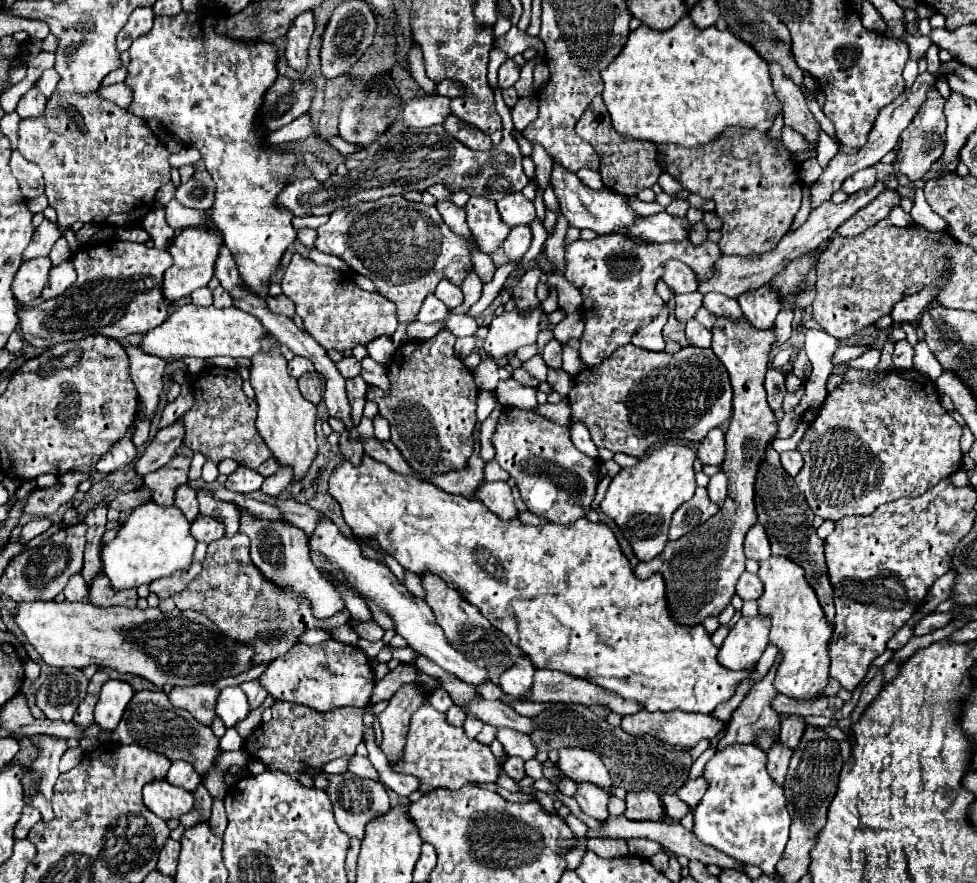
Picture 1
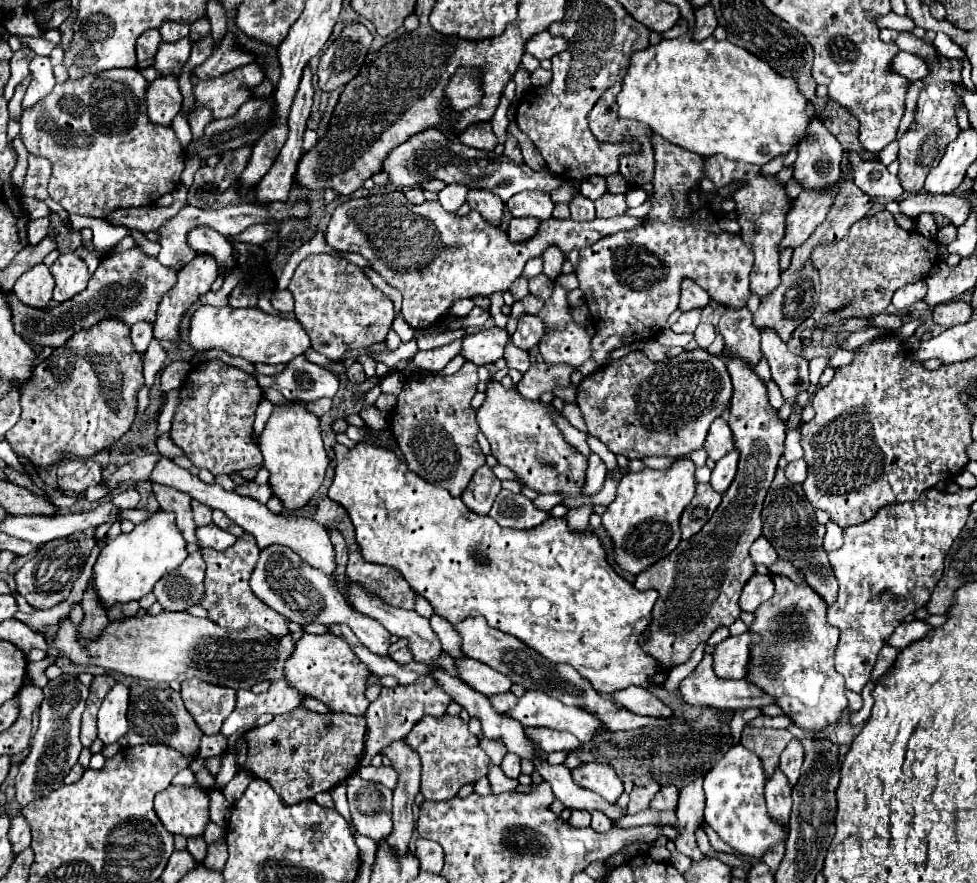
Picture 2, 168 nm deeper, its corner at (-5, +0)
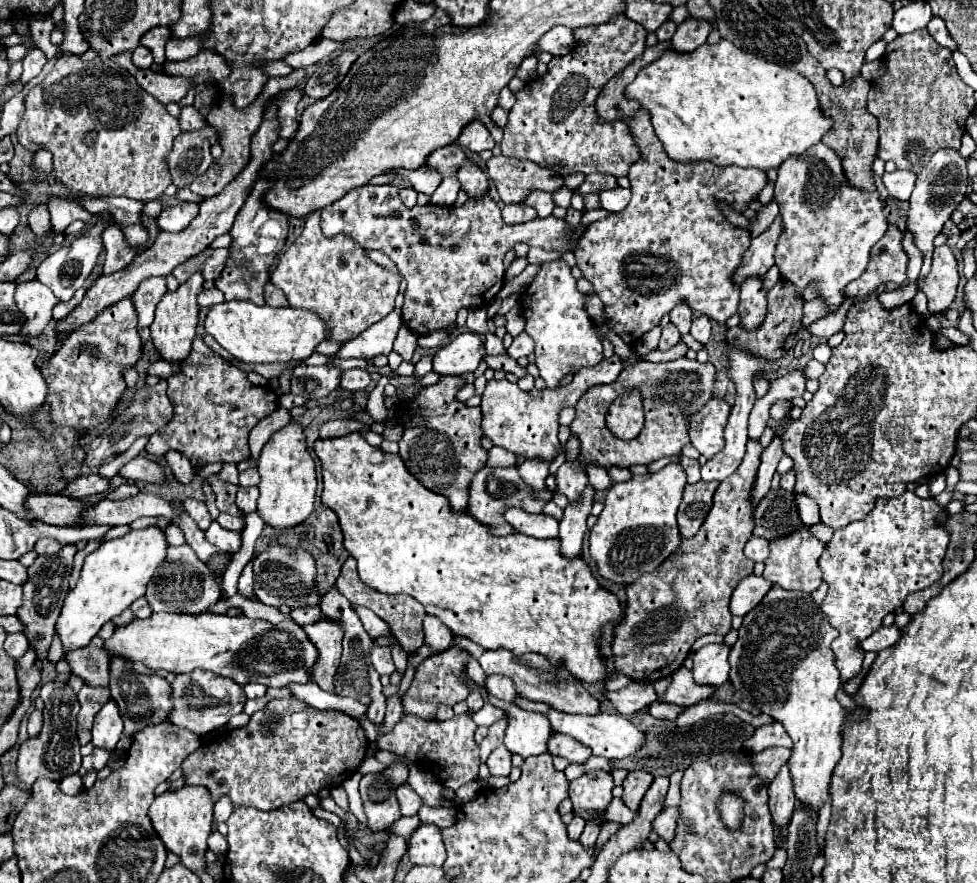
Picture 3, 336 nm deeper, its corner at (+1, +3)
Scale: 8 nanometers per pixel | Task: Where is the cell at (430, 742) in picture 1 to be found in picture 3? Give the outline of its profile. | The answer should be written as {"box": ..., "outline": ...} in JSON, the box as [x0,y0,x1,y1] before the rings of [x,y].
{"box":[378,714,480,790],"outline":[[[404,714],[396,726],[378,738],[378,748],[396,752],[410,762],[418,762],[428,766],[436,772],[436,776],[442,780],[442,786],[450,790],[458,790],[460,786],[478,780],[478,766],[480,766],[480,750],[474,742],[476,724],[468,714],[454,716],[446,722],[430,722],[424,718],[418,718],[414,714]]]}

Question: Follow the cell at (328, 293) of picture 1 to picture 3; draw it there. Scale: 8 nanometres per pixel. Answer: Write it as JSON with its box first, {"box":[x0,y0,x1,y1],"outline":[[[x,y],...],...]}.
{"box":[270,212,402,342],"outline":[[[320,212],[306,218],[302,234],[278,258],[270,282],[284,290],[290,306],[318,310],[328,326],[328,340],[348,342],[394,310],[402,276],[366,256],[366,250],[346,234],[326,238],[320,230]]]}

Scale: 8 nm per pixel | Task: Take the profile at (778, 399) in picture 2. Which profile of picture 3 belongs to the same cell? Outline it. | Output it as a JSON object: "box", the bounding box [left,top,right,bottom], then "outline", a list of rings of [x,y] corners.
{"box":[770,400,792,420],"outline":[[[778,400],[778,402],[774,402],[772,408],[770,408],[770,416],[772,416],[774,420],[784,420],[784,418],[788,416],[790,408],[792,408],[792,402],[788,402],[788,400]]]}

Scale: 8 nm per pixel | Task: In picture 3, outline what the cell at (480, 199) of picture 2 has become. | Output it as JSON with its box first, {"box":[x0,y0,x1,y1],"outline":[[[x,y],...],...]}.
{"box":[456,160,488,198],"outline":[[[466,160],[458,172],[456,172],[460,184],[462,184],[462,190],[472,198],[472,196],[482,196],[488,192],[488,178],[486,174],[482,172],[482,168],[472,162],[472,160]]]}

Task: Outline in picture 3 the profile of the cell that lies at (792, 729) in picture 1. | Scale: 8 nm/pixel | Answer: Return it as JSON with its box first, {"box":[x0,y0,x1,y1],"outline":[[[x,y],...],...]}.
{"box":[768,764,796,840],"outline":[[[784,764],[780,768],[780,772],[776,774],[776,778],[772,780],[772,784],[768,786],[770,790],[770,814],[772,814],[772,822],[776,826],[780,826],[780,836],[782,840],[786,838],[786,828],[790,824],[790,816],[794,812],[796,806],[796,798],[792,792],[792,782],[788,776],[788,766]]]}

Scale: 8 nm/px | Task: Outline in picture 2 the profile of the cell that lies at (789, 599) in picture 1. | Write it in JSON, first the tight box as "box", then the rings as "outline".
{"box":[746,575,848,731],"outline":[[[772,575],[772,581],[776,587],[774,597],[768,599],[764,605],[760,605],[760,609],[756,609],[754,613],[756,619],[750,625],[750,631],[760,633],[762,641],[760,645],[752,647],[752,661],[746,679],[760,685],[760,689],[764,689],[768,695],[774,695],[778,699],[776,705],[780,705],[798,727],[816,731],[826,727],[828,723],[838,721],[840,713],[848,707],[848,701],[844,697],[844,677],[838,675],[834,669],[834,649],[838,643],[838,629],[826,621],[828,605],[808,583],[804,581],[794,583],[786,575]]]}

